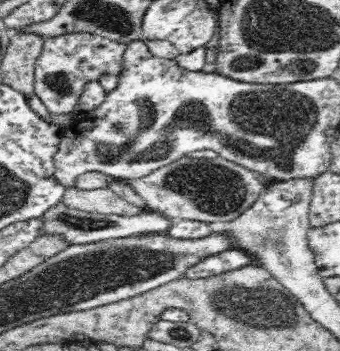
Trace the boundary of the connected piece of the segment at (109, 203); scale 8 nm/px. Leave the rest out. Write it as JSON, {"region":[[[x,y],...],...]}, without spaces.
{"region":[[[68,187],[61,202],[68,208],[91,213],[136,216],[140,209],[117,196],[110,188],[81,190]]]}

